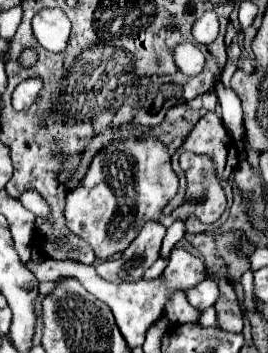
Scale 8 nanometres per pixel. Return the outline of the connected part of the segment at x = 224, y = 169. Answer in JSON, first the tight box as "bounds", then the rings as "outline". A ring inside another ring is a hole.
{"bounds":[180,113,238,197],"outline":[[[206,113],[194,125],[194,129],[188,133],[184,143],[180,145],[180,151],[208,155],[216,163],[216,177],[220,185],[224,187],[228,197],[232,195],[230,175],[234,167],[238,165],[238,149],[216,113]],[[228,157],[230,157],[230,171],[228,171]]]}

